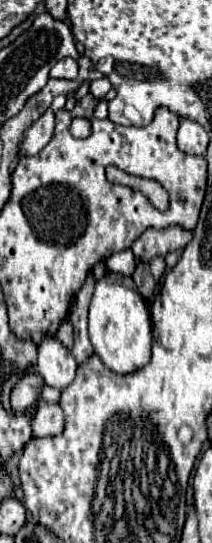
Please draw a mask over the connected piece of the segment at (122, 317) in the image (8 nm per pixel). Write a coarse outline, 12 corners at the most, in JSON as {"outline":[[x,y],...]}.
{"outline":[[131,278],[95,284],[89,338],[115,374],[151,358],[151,316]]}

